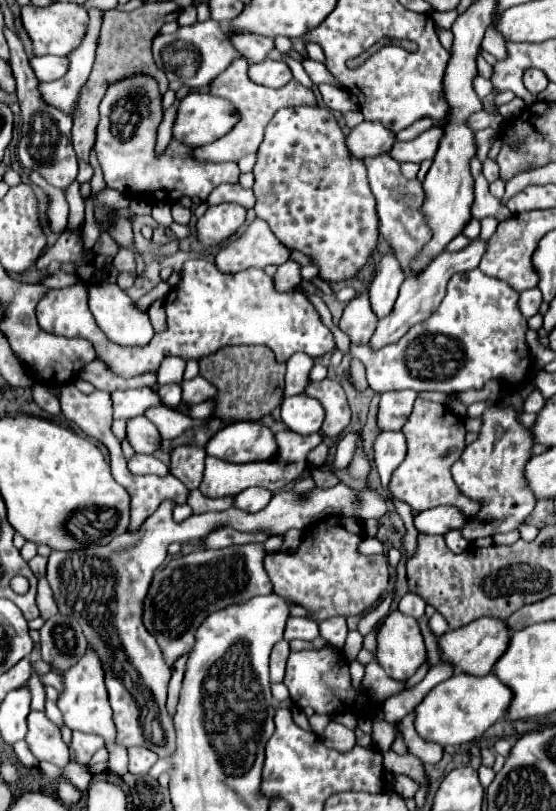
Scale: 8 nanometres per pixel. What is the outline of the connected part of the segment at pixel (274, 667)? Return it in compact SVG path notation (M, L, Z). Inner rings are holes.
M281 640L271 650L271 682L281 682L285 674L285 662L289 656L289 642Z

